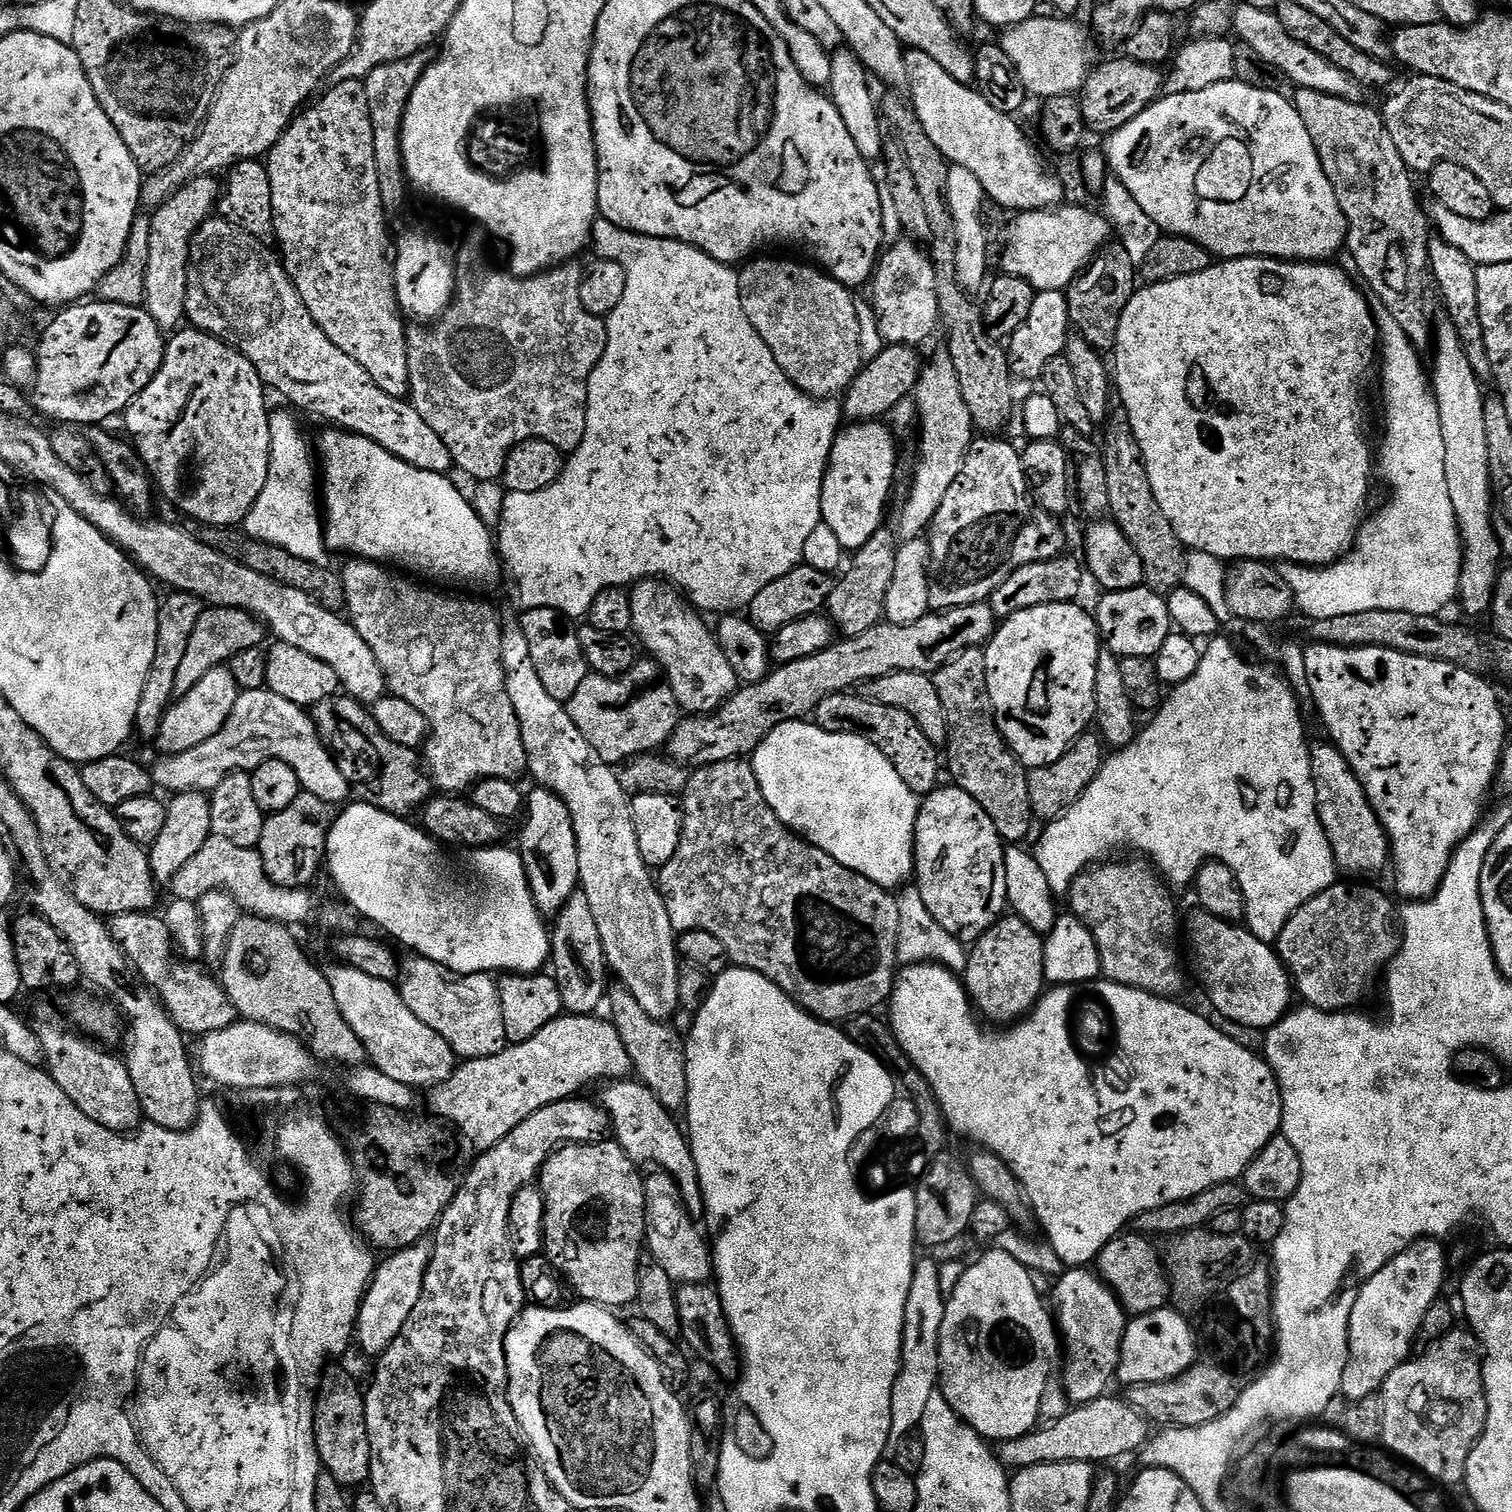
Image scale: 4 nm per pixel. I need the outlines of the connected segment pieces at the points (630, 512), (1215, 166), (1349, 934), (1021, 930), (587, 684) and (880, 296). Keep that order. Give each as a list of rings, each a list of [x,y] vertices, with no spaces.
[[[603,218],[597,219],[596,223],[592,226],[591,243],[594,245],[594,248],[596,244],[597,250],[600,251],[597,253],[606,254],[607,259],[618,262],[622,266],[622,270],[626,274],[626,290],[622,290],[622,302],[618,302],[618,306],[614,306],[614,310],[606,318],[608,326],[606,350],[602,354],[598,366],[594,366],[594,370],[588,379],[588,409],[586,410],[586,430],[584,431],[584,437],[580,445],[567,457],[565,466],[563,470],[560,471],[560,477],[550,486],[546,486],[546,490],[538,490],[534,494],[510,492],[505,495],[504,505],[502,506],[502,518],[498,525],[498,555],[503,567],[507,569],[507,571],[509,568],[509,570],[512,571],[513,578],[516,579],[516,588],[520,591],[521,609],[524,610],[530,608],[549,608],[569,618],[575,618],[575,616],[584,618],[587,617],[594,598],[598,598],[598,594],[602,594],[602,590],[606,590],[607,588],[624,588],[625,586],[631,586],[642,580],[659,578],[675,586],[681,593],[686,594],[687,599],[691,601],[701,613],[739,613],[741,610],[747,609],[749,602],[754,598],[754,594],[758,594],[764,587],[770,586],[770,582],[775,582],[777,578],[782,578],[782,574],[790,574],[790,570],[794,570],[801,564],[803,561],[803,550],[805,549],[806,538],[813,533],[816,526],[822,523],[820,511],[822,510],[824,471],[828,469],[828,455],[832,452],[832,444],[842,428],[841,405],[832,398],[807,396],[806,393],[800,391],[798,386],[794,386],[790,382],[790,378],[786,378],[786,374],[778,366],[778,362],[774,358],[770,346],[766,346],[766,342],[762,342],[758,330],[754,330],[754,326],[750,326],[750,318],[746,318],[746,310],[742,310],[740,277],[735,267],[710,258],[702,249],[695,248],[693,244],[683,244],[677,240],[663,240],[662,238],[654,238],[653,236],[640,236],[637,232],[627,232],[625,228],[614,226],[614,222]]]
[[[1235,78],[1226,82],[1218,82],[1214,86],[1206,86],[1206,90],[1198,90],[1190,94],[1161,95],[1160,99],[1142,110],[1138,118],[1126,122],[1117,132],[1107,137],[1108,150],[1106,157],[1111,175],[1121,180],[1122,185],[1130,190],[1146,215],[1155,222],[1161,233],[1170,236],[1184,236],[1193,240],[1211,252],[1213,257],[1221,261],[1237,260],[1243,256],[1271,256],[1274,260],[1294,260],[1297,262],[1324,262],[1336,251],[1345,247],[1348,238],[1348,223],[1344,217],[1342,206],[1338,206],[1338,198],[1334,194],[1334,186],[1330,186],[1330,178],[1322,170],[1322,162],[1318,158],[1318,150],[1314,142],[1310,142],[1310,134],[1306,130],[1306,122],[1298,114],[1295,103],[1284,97],[1283,91],[1271,92],[1244,84]]]
[[[1337,882],[1322,894],[1310,898],[1286,922],[1274,941],[1277,956],[1288,969],[1295,991],[1305,1005],[1323,1012],[1343,1012],[1357,1007],[1356,1004],[1368,992],[1368,987],[1385,971],[1392,957],[1400,950],[1402,939],[1398,927],[1398,908],[1392,905],[1368,882]]]
[[[1005,914],[996,921],[993,928],[986,931],[971,945],[968,955],[968,965],[962,973],[964,989],[968,991],[968,999],[972,1001],[973,1009],[985,1021],[993,1020],[993,1025],[1008,1026],[1025,1017],[1032,1011],[1037,1000],[1046,991],[1046,981],[1043,970],[1045,937],[1035,932],[1023,918],[1015,914]]]
[[[651,658],[637,659],[632,669],[620,676],[589,674],[582,686],[574,690],[574,698],[566,701],[566,707],[595,756],[609,766],[619,766],[633,756],[655,753],[659,744],[667,745],[682,719],[672,688],[662,679],[660,665]]]
[[[904,238],[904,241],[893,246],[881,255],[875,273],[870,281],[872,296],[870,303],[872,311],[876,314],[880,337],[884,339],[885,345],[889,344],[911,344],[920,346],[923,340],[932,336],[932,331],[940,324],[940,307],[938,306],[938,290],[936,289],[936,265],[920,248],[915,248],[911,239]]]

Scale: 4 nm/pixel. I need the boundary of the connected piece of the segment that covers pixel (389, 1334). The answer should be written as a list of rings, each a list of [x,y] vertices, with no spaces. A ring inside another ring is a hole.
[[[422,1239],[414,1246],[393,1251],[385,1260],[381,1259],[372,1274],[368,1291],[360,1301],[360,1313],[356,1319],[354,1344],[371,1358],[379,1358],[402,1334],[402,1326],[406,1326],[406,1318],[410,1318],[410,1310],[418,1304],[421,1288],[424,1285],[424,1274],[432,1257],[432,1244]]]

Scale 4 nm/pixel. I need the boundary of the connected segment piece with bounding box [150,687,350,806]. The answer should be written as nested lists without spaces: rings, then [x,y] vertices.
[[[267,687],[241,692],[234,702],[230,718],[226,718],[222,730],[218,730],[214,738],[202,742],[202,746],[194,750],[186,750],[177,756],[161,755],[159,759],[150,768],[152,782],[157,789],[165,788],[168,794],[211,794],[229,772],[248,772],[264,760],[281,760],[294,770],[294,774],[298,774],[303,791],[317,795],[327,805],[343,805],[350,796],[346,778],[342,770],[338,770],[336,758],[328,745],[321,742],[311,715],[294,702],[278,698],[278,694],[269,692]]]

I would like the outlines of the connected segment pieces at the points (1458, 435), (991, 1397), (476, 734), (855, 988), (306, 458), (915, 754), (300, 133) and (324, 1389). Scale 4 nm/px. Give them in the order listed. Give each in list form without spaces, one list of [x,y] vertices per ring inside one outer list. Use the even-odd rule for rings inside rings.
[[[1444,322],[1444,325],[1437,327],[1434,332],[1434,348],[1436,344],[1436,353],[1432,356],[1432,372],[1430,368],[1430,387],[1432,396],[1436,400],[1436,409],[1438,410],[1438,426],[1442,430],[1442,450],[1444,451],[1444,473],[1446,474],[1446,490],[1450,490],[1450,506],[1454,506],[1454,518],[1456,525],[1460,531],[1460,547],[1462,549],[1462,559],[1460,562],[1460,586],[1458,589],[1458,604],[1461,604],[1470,615],[1480,616],[1489,611],[1492,606],[1492,590],[1496,586],[1496,577],[1501,571],[1502,563],[1500,564],[1500,556],[1502,557],[1502,540],[1496,532],[1492,529],[1492,512],[1494,516],[1494,501],[1492,498],[1492,487],[1490,486],[1490,466],[1488,459],[1490,454],[1486,450],[1486,422],[1482,418],[1484,413],[1484,402],[1486,399],[1485,393],[1480,393],[1481,377],[1470,366],[1470,358],[1466,358],[1462,342],[1458,338],[1458,334],[1452,329],[1451,323]]]
[[[991,1250],[992,1252],[988,1252],[985,1254],[981,1260],[976,1260],[972,1265],[969,1266],[968,1269],[965,1270],[964,1273],[960,1276],[960,1281],[957,1282],[956,1285],[951,1285],[950,1295],[947,1297],[945,1306],[944,1306],[944,1317],[942,1318],[942,1330],[940,1331],[940,1378],[938,1381],[939,1391],[943,1392],[944,1397],[946,1398],[946,1402],[950,1402],[950,1406],[955,1410],[956,1415],[960,1417],[964,1423],[969,1424],[969,1426],[974,1429],[976,1433],[980,1436],[987,1438],[992,1442],[999,1442],[1002,1440],[1013,1440],[1014,1438],[1018,1438],[1019,1436],[1024,1436],[1027,1432],[1033,1431],[1037,1427],[1038,1421],[1040,1420],[1040,1415],[1038,1414],[1038,1402],[1042,1402],[1042,1390],[1046,1390],[1046,1386],[1048,1385],[1050,1377],[1053,1375],[1052,1372],[1052,1359],[1057,1359],[1058,1356],[1058,1328],[1054,1323],[1053,1313],[1050,1311],[1049,1305],[1046,1303],[1044,1305],[1044,1300],[1040,1297],[1040,1292],[1036,1289],[1036,1284],[1032,1279],[1034,1279],[1033,1273],[1029,1271],[1027,1268],[1024,1268],[1022,1262],[1018,1262],[1017,1259],[1012,1258],[1010,1254],[1006,1254],[999,1250]]]
[[[352,558],[347,562],[349,564],[345,566],[344,572],[342,571],[347,619],[358,630],[358,634],[362,634],[362,642],[366,642],[366,646],[370,646],[370,650],[374,650],[374,658],[378,658],[378,666],[384,671],[384,683],[387,691],[391,695],[410,702],[410,706],[414,706],[424,715],[428,723],[429,734],[428,739],[422,745],[422,764],[433,785],[444,794],[464,794],[473,786],[479,784],[481,780],[502,778],[503,780],[515,781],[516,776],[521,775],[523,777],[528,766],[528,759],[526,758],[526,750],[522,746],[520,723],[514,714],[514,702],[510,702],[510,694],[506,690],[504,663],[502,662],[502,638],[504,633],[502,631],[502,620],[496,617],[495,610],[490,605],[483,604],[480,600],[455,600],[452,596],[443,596],[440,592],[431,592],[430,589],[415,584],[415,582],[420,582],[409,578],[407,575],[399,574],[400,576],[395,576],[394,573],[387,572],[387,570],[392,570],[389,570],[380,562],[359,558]]]
[[[747,759],[727,760],[711,764],[705,768],[695,769],[689,775],[688,787],[682,793],[682,838],[678,842],[678,850],[674,850],[674,858],[666,862],[658,872],[660,897],[664,900],[666,914],[670,914],[670,922],[677,933],[690,930],[706,930],[706,934],[714,934],[722,946],[726,946],[729,961],[735,967],[749,968],[777,984],[797,1006],[811,1016],[829,1022],[847,1022],[853,1016],[866,1016],[877,1011],[880,1003],[887,1001],[892,994],[892,983],[896,980],[898,961],[898,900],[887,888],[879,888],[865,876],[851,872],[846,866],[834,862],[830,854],[818,850],[802,836],[791,832],[785,824],[770,810],[762,790],[758,786],[758,778],[754,774],[751,763]]]
[[[273,411],[268,417],[270,442],[273,444],[270,450],[270,470],[266,474],[266,486],[262,486],[262,494],[258,494],[258,502],[254,502],[242,528],[256,540],[273,544],[282,550],[290,550],[294,558],[327,565],[330,549],[324,542],[322,518],[318,513],[318,496],[317,493],[316,496],[312,493],[318,488],[314,452],[300,444],[304,440],[304,432],[296,421],[297,413],[292,412]]]
[[[851,691],[839,692],[830,698],[822,698],[818,702],[814,713],[814,723],[827,732],[837,732],[838,734],[854,734],[869,740],[898,770],[898,778],[910,786],[910,790],[915,792],[917,797],[923,798],[930,792],[935,792],[938,787],[936,779],[942,772],[942,760],[936,757],[937,745],[922,734],[918,722],[906,714],[906,710],[898,710],[894,706],[882,706],[878,702],[870,702],[859,694]]]
[[[347,80],[341,84],[332,84],[329,92],[321,98],[317,104],[309,103],[293,119],[292,123],[284,129],[271,152],[266,157],[266,167],[268,178],[270,180],[270,202],[272,203],[272,231],[274,240],[280,243],[280,248],[284,251],[284,261],[282,267],[288,274],[289,280],[296,287],[296,293],[299,294],[301,302],[310,310],[310,318],[318,322],[322,334],[342,350],[358,364],[366,374],[376,383],[383,392],[390,394],[396,400],[405,399],[409,395],[408,386],[408,338],[406,335],[405,321],[398,313],[394,305],[394,292],[391,287],[384,285],[384,263],[390,260],[390,236],[388,240],[388,224],[384,221],[384,212],[386,206],[382,202],[380,193],[380,179],[378,178],[378,166],[374,158],[374,126],[370,122],[370,106],[366,102],[366,90],[363,83],[359,80]]]
[[[329,1367],[320,1377],[320,1387],[314,1393],[310,1431],[323,1471],[329,1472],[342,1486],[349,1486],[368,1480],[373,1455],[366,1426],[365,1393],[350,1373],[335,1367]]]

